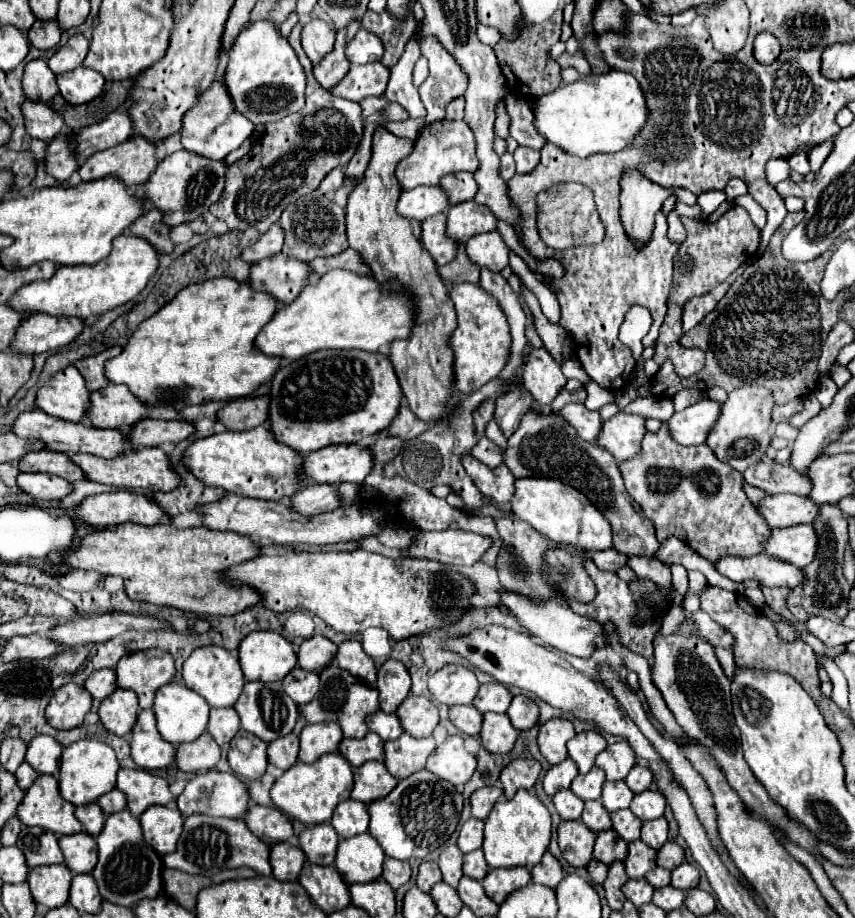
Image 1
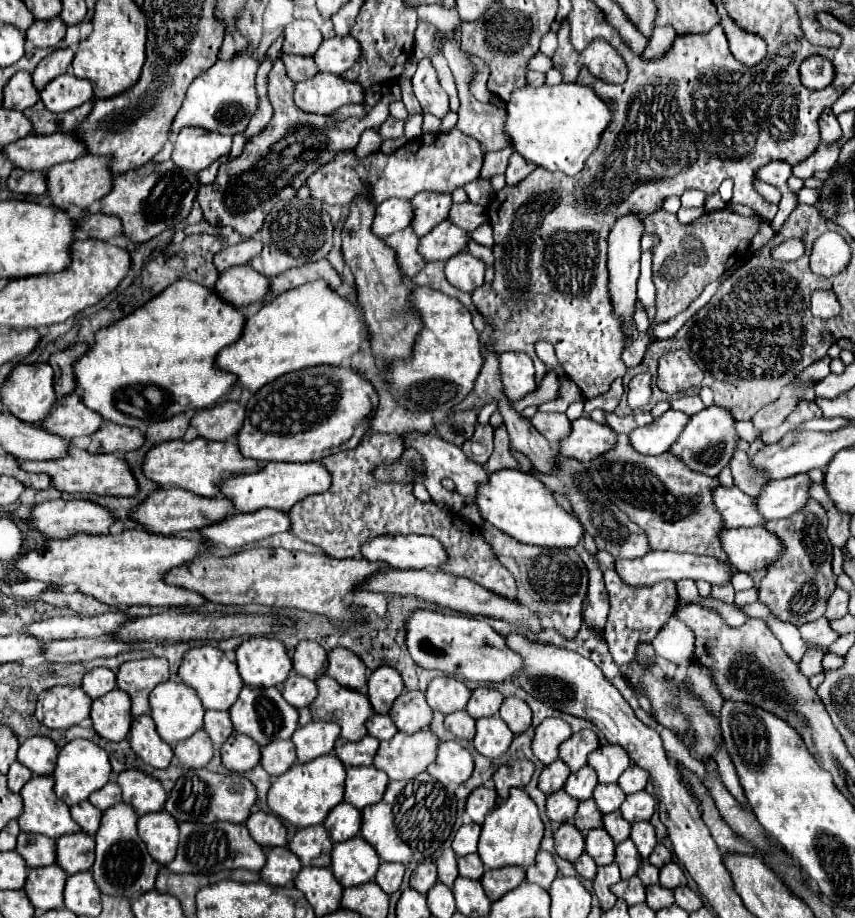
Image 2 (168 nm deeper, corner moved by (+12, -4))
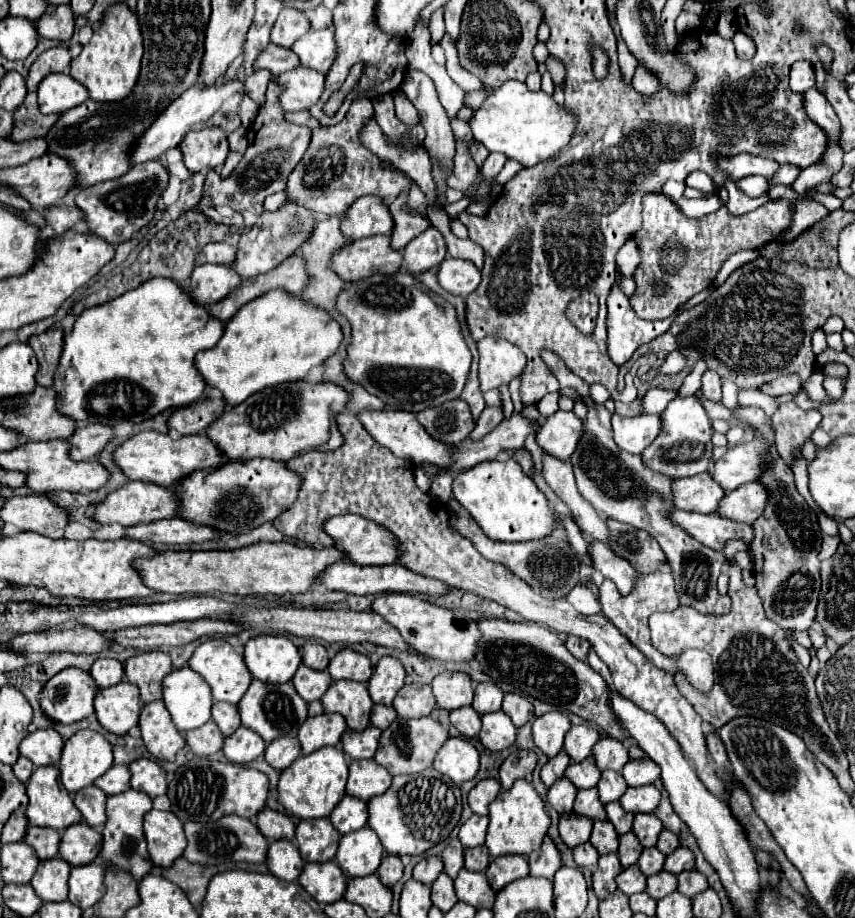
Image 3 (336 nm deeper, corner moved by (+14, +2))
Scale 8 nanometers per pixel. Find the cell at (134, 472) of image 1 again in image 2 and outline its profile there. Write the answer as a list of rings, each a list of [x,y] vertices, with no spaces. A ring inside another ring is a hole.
[[[68,445],[68,455],[52,461],[20,461],[20,467],[28,473],[46,473],[50,475],[52,487],[64,493],[96,493],[96,495],[118,495],[118,497],[130,497],[138,491],[138,483],[134,475],[130,473],[124,459],[118,459],[116,455],[92,455],[86,449],[80,449],[78,445]]]

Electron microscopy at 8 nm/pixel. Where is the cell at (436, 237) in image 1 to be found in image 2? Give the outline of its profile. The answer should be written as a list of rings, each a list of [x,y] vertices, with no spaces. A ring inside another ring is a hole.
[[[410,227],[388,235],[384,239],[384,243],[396,253],[396,261],[398,261],[404,277],[412,279],[426,265],[426,261],[418,253],[418,237],[412,233]]]

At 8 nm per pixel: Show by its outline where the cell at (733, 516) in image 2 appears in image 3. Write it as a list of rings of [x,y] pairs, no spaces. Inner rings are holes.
[[[710,473],[678,479],[672,485],[674,489],[674,505],[682,511],[696,511],[696,513],[712,513],[714,507],[722,501],[722,487],[710,479]]]

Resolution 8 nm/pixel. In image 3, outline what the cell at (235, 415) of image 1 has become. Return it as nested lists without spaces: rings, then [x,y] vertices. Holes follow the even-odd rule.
[[[200,399],[188,407],[176,409],[168,419],[168,427],[176,429],[180,435],[206,433],[206,427],[226,411],[224,399]]]

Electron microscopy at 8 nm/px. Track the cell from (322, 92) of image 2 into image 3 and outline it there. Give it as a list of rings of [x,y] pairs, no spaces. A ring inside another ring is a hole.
[[[298,67],[294,71],[278,75],[276,81],[284,87],[280,95],[284,111],[304,111],[318,103],[326,85],[326,75],[310,71],[306,67]]]

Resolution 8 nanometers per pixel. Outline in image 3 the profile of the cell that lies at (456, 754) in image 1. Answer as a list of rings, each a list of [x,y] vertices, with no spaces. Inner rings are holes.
[[[450,737],[434,759],[434,769],[450,777],[454,783],[474,779],[478,771],[478,751],[464,737]]]

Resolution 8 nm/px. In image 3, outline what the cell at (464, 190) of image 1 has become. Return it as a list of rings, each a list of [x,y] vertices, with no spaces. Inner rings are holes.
[[[404,193],[398,195],[392,203],[390,203],[390,213],[394,217],[394,231],[392,231],[392,245],[394,249],[404,249],[414,237],[418,237],[422,231],[426,231],[430,227],[430,219],[420,215],[418,211],[410,211],[410,207],[406,205]]]

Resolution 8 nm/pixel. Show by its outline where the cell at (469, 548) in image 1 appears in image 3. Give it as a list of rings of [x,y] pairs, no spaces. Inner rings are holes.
[[[358,515],[332,517],[324,523],[324,531],[358,565],[398,563],[398,555],[402,555],[398,539],[386,527],[378,527],[378,523],[370,523]]]

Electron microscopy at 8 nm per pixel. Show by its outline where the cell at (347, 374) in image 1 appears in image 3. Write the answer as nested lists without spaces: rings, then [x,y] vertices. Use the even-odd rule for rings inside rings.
[[[280,383],[278,387],[266,387],[266,391],[250,395],[250,399],[238,407],[230,407],[226,415],[208,427],[206,435],[230,461],[246,461],[254,457],[290,461],[314,449],[332,451],[336,449],[336,441],[338,445],[344,443],[336,427],[336,417],[344,411],[348,401],[350,393],[336,383]]]

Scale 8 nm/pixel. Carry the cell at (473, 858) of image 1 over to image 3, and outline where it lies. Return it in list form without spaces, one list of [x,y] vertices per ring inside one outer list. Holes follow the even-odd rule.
[[[484,845],[464,851],[464,867],[468,871],[480,871],[482,873],[488,867],[488,863],[490,863],[490,855],[488,855],[488,849]]]

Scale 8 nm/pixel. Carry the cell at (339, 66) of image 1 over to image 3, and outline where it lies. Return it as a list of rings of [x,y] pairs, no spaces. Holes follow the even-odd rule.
[[[270,43],[262,51],[262,55],[256,59],[256,69],[270,69],[272,75],[280,75],[280,73],[292,71],[296,67],[300,67],[298,55],[294,55],[292,49],[278,47],[274,43]]]

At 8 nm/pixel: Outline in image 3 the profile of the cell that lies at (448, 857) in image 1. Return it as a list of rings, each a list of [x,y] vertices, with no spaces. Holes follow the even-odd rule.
[[[454,839],[454,841],[450,841],[450,845],[442,851],[442,861],[444,861],[444,873],[448,875],[448,877],[456,877],[458,875],[458,871],[464,867],[464,847],[462,847],[462,843],[458,841],[458,839]]]

